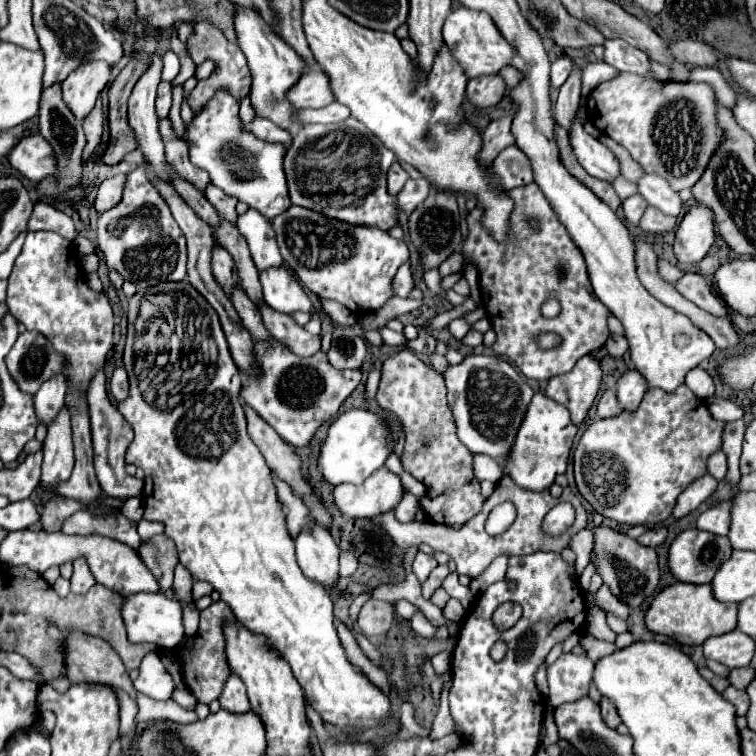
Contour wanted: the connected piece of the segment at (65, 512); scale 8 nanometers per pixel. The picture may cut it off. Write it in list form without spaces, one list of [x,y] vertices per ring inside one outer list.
[[[53,496],[49,498],[43,516],[41,516],[41,524],[43,530],[53,532],[53,530],[61,530],[61,524],[67,516],[71,516],[73,512],[77,512],[81,508],[79,502],[71,500],[71,498],[63,498],[63,496]]]

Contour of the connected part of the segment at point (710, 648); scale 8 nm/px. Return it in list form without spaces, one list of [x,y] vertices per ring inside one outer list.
[[[733,630],[723,636],[707,638],[703,642],[705,658],[717,660],[727,668],[741,668],[749,666],[755,654],[755,640],[751,636],[743,636],[743,632]]]

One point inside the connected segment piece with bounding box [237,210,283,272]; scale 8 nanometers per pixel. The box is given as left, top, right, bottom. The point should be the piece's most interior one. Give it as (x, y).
(257, 231)

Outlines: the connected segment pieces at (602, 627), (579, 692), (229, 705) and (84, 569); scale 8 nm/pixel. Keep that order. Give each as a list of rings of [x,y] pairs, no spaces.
[[[589,612],[589,620],[585,622],[585,628],[589,634],[601,638],[601,640],[615,640],[615,632],[605,622],[605,612]]]
[[[561,654],[549,668],[549,702],[559,706],[561,702],[575,702],[579,698],[589,696],[593,676],[593,662],[587,656],[577,654]]]
[[[229,670],[229,678],[227,678],[223,692],[219,696],[219,704],[221,704],[221,708],[225,708],[229,712],[247,712],[249,710],[245,686],[239,678],[235,678],[233,670]]]
[[[75,560],[73,564],[73,576],[71,576],[71,592],[83,594],[95,584],[93,574],[89,572],[89,566],[85,560]]]

